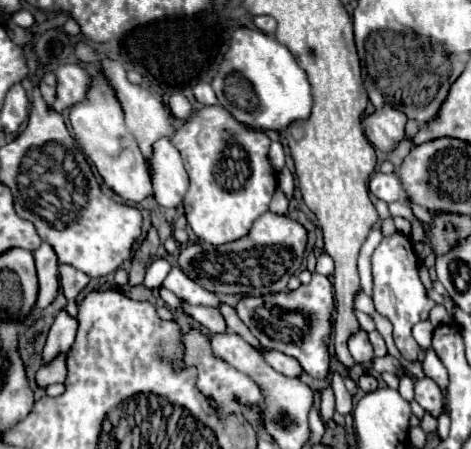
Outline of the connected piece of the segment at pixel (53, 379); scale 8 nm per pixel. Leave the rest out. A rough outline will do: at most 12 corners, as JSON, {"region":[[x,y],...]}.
{"region":[[66,355],[36,373],[38,387],[66,381]]}

